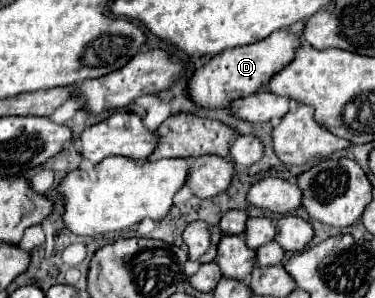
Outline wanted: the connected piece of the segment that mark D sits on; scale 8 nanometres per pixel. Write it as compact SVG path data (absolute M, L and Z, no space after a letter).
M276 31L274 35L262 39L262 43L252 43L250 47L234 47L230 51L224 51L222 55L212 57L198 69L194 69L190 81L186 83L188 97L198 107L210 107L210 109L224 109L230 105L230 101L246 97L256 93L272 75L274 71L280 71L294 59L294 49L298 47L298 37L290 31Z

